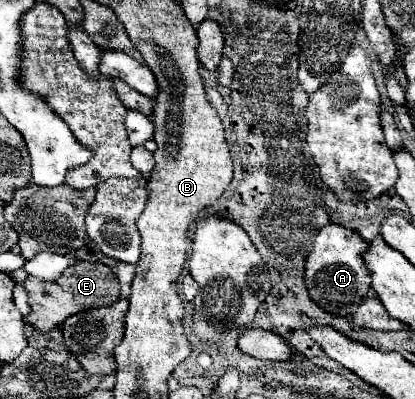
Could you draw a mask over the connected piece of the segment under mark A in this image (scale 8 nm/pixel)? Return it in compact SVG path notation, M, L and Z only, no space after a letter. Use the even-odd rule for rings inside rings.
M331 223L317 233L313 249L307 253L305 259L305 287L317 307L325 309L327 313L343 315L343 317L355 313L355 309L367 297L371 285L371 277L367 275L361 257L361 253L367 247L369 243L361 239L359 233L337 223Z

